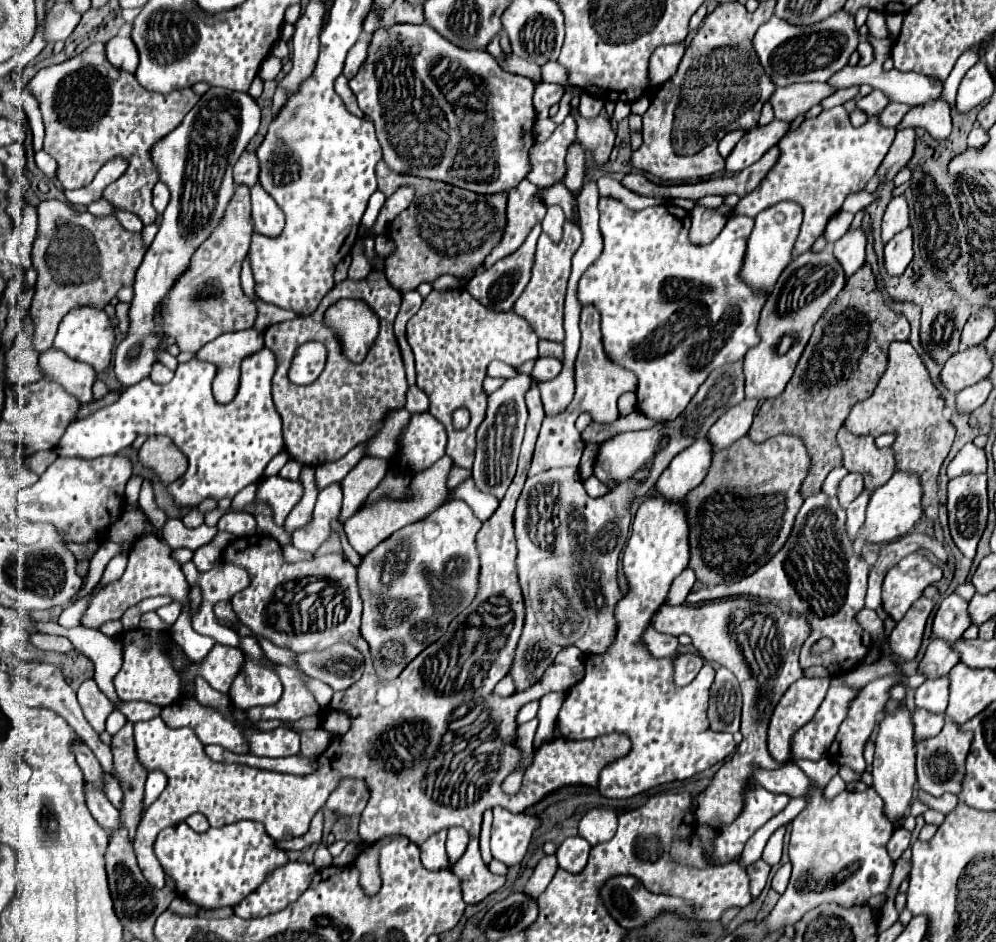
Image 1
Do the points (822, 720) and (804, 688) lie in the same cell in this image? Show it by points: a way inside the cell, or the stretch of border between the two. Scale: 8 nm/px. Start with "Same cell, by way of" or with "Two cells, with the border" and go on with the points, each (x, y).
Two cells, with the border (791, 758), (791, 739), (817, 712), (819, 705), (821, 705), (829, 690), (830, 678)

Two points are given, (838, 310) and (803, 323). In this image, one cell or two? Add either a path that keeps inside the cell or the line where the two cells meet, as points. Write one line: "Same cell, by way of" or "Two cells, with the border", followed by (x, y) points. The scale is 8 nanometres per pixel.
Two cells, with the border (791, 377), (809, 339), (812, 337), (814, 326), (820, 320), (821, 315), (828, 309), (832, 300), (835, 300), (837, 295), (843, 290), (846, 280)

